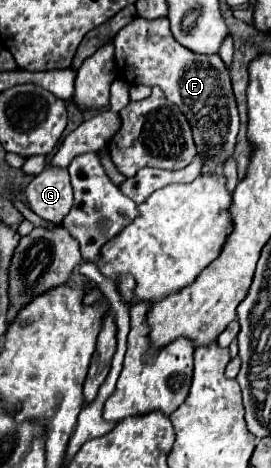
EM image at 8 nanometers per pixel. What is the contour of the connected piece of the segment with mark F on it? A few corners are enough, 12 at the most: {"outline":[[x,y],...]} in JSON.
{"outline":[[168,17],[114,37],[126,83],[158,85],[192,127],[202,173],[234,155],[238,109],[220,55]]}

